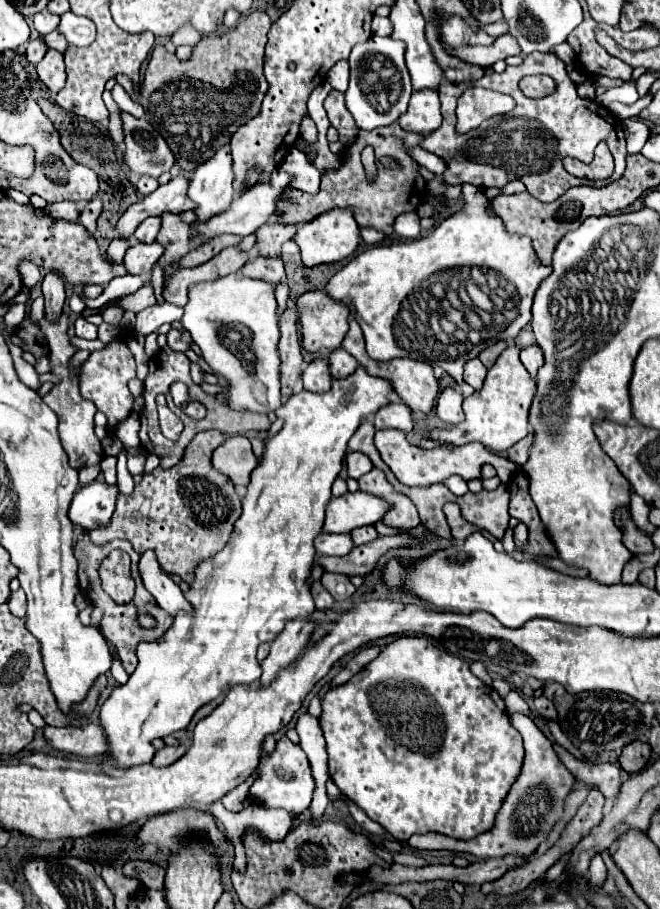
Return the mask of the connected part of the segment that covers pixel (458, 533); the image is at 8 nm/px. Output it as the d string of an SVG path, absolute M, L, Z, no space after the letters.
M455 503L443 505L443 513L445 513L447 523L449 523L449 527L451 527L451 535L453 535L453 539L457 539L457 541L465 541L471 533L481 531L481 529L477 529L475 525L467 523L467 521L461 517L459 507L457 507Z

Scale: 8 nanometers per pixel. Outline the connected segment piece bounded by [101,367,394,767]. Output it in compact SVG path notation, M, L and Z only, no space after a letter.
M359 367L347 379L335 379L329 393L301 391L291 395L283 407L277 409L277 417L285 419L283 429L271 437L265 445L263 461L251 473L247 495L243 497L243 515L235 523L229 543L217 555L201 559L195 567L195 579L185 593L193 611L179 611L175 623L159 641L139 643L139 665L125 685L113 689L111 697L101 707L101 727L109 737L109 757L121 767L151 763L155 749L151 741L181 731L189 725L199 707L225 695L233 685L249 685L261 677L257 663L259 643L271 643L285 627L289 619L299 615L307 617L315 611L311 597L309 577L315 565L313 539L323 529L325 507L331 499L331 485L337 479L347 453L347 441L357 431L357 425L373 415L379 407L387 405L387 395L394 393L388 381L367 375Z

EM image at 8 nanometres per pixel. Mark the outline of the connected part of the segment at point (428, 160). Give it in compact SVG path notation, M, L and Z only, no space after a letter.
M413 147L413 149L407 149L407 153L423 167L427 167L433 175L441 175L443 173L443 159L439 159L437 155L431 155L431 153L425 153L421 147Z

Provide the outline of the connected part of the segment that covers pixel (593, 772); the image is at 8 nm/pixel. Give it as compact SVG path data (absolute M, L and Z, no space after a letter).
M555 745L555 751L557 751L559 759L563 761L563 765L583 783L595 785L609 799L619 793L619 787L621 787L619 769L615 765L611 765L611 763L583 763L559 745Z

